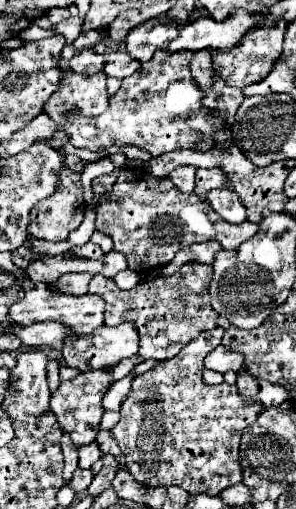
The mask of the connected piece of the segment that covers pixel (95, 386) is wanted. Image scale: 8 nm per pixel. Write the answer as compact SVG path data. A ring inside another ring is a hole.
M87 371L79 373L73 381L65 381L59 385L55 393L51 393L51 411L55 413L59 427L63 433L69 433L71 441L77 447L83 447L87 443L93 443L97 437L97 427L103 415L103 405L101 397L111 385L111 375L109 371Z

